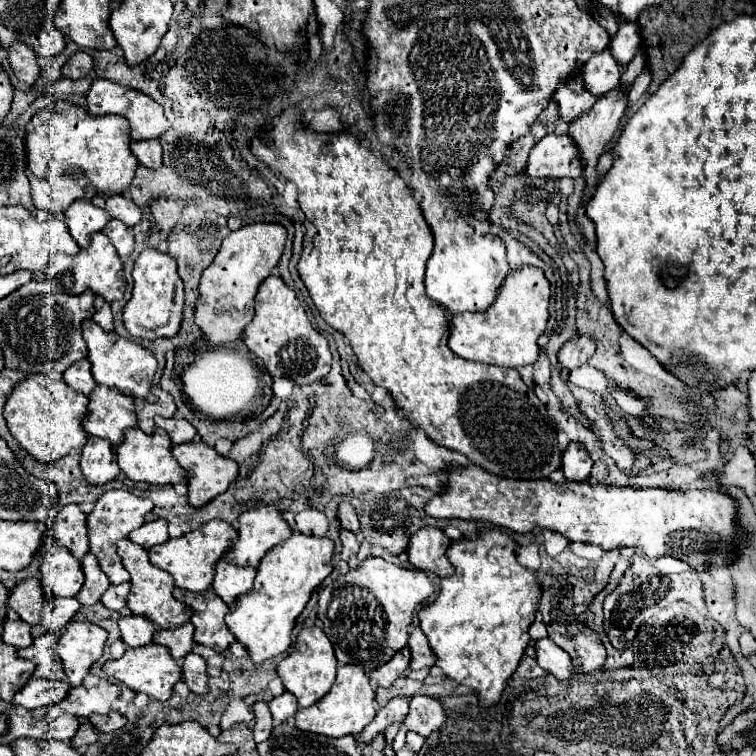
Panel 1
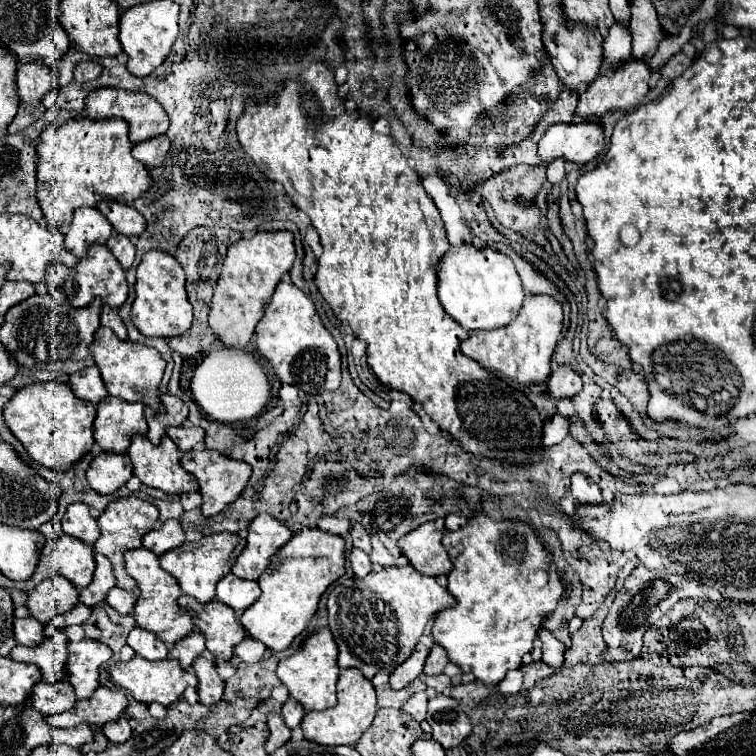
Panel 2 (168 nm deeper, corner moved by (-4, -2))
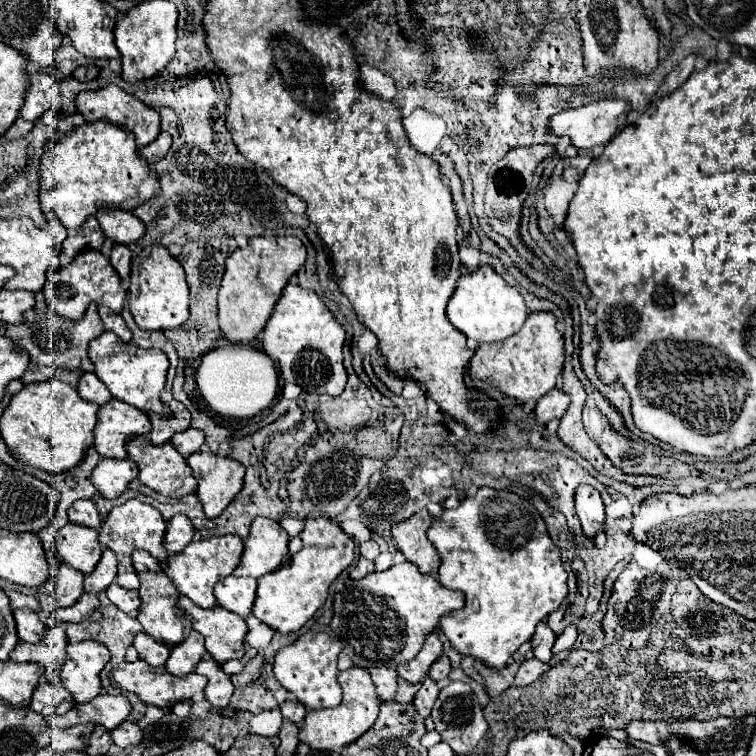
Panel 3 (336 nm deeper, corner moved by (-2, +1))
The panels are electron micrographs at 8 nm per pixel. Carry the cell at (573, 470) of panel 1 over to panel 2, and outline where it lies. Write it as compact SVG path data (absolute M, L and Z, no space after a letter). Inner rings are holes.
M573 475L571 479L571 491L577 503L601 503L601 489L597 487L597 483L593 483L593 479L589 479L587 475Z

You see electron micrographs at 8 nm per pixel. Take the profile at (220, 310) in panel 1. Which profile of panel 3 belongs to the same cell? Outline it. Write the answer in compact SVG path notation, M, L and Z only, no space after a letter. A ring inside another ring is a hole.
M295 236L251 238L245 248L235 250L227 258L219 288L219 326L229 342L249 344L265 328L283 288L287 286L289 278L301 270L305 258L305 246Z

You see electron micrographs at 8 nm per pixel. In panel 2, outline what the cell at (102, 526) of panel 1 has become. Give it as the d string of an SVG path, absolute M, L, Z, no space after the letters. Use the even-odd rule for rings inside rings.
M125 497L125 499L115 499L107 505L107 509L103 511L103 515L97 519L101 535L95 543L95 551L101 555L107 555L107 559L113 565L113 573L117 579L117 587L121 589L133 589L137 583L133 577L129 577L129 573L125 571L125 561L123 561L123 553L129 549L137 549L141 547L141 539L147 531L151 531L155 527L155 521L159 517L159 511L155 505L141 501L137 497Z

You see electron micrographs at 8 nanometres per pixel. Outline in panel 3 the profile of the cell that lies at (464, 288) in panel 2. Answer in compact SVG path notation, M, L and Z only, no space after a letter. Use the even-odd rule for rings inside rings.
M483 266L483 268L477 268L473 274L461 276L447 306L449 322L475 342L501 342L513 336L515 332L519 332L527 316L529 316L529 310L519 290L505 284L505 280L497 276L491 266Z

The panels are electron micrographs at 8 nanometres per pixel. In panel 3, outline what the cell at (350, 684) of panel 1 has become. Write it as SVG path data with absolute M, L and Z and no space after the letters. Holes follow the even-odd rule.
M351 668L345 672L339 672L339 684L343 686L343 702L337 708L327 710L311 710L307 712L299 740L305 742L309 748L315 750L331 750L331 748L343 748L345 744L355 742L361 734L365 734L379 716L379 698L375 692L375 684L367 670L363 668Z

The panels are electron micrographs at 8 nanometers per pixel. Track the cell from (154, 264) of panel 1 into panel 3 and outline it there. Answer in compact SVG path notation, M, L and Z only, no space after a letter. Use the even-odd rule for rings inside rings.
M147 246L131 270L129 310L141 330L169 330L181 326L189 318L189 288L183 266L165 246Z

